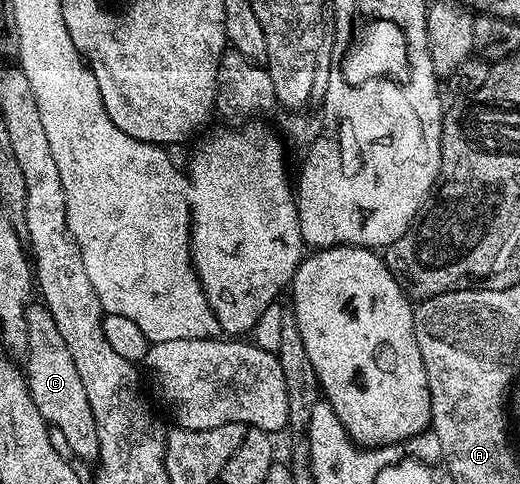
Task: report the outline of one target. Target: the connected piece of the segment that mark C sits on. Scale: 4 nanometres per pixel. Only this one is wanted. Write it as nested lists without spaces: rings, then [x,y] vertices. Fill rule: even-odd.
[[[44,305],[34,306],[27,306],[26,309],[28,345],[24,352],[26,358],[24,374],[26,384],[32,393],[32,401],[36,401],[36,409],[40,409],[47,424],[57,434],[58,431],[62,434],[63,439],[70,446],[71,456],[79,455],[82,459],[97,460],[96,417],[92,417],[92,405],[88,405],[88,393],[84,393],[84,381],[80,381],[76,361],[72,361],[72,353],[68,345],[64,345],[64,337],[60,337],[60,329],[56,327],[56,321],[50,310]]]

